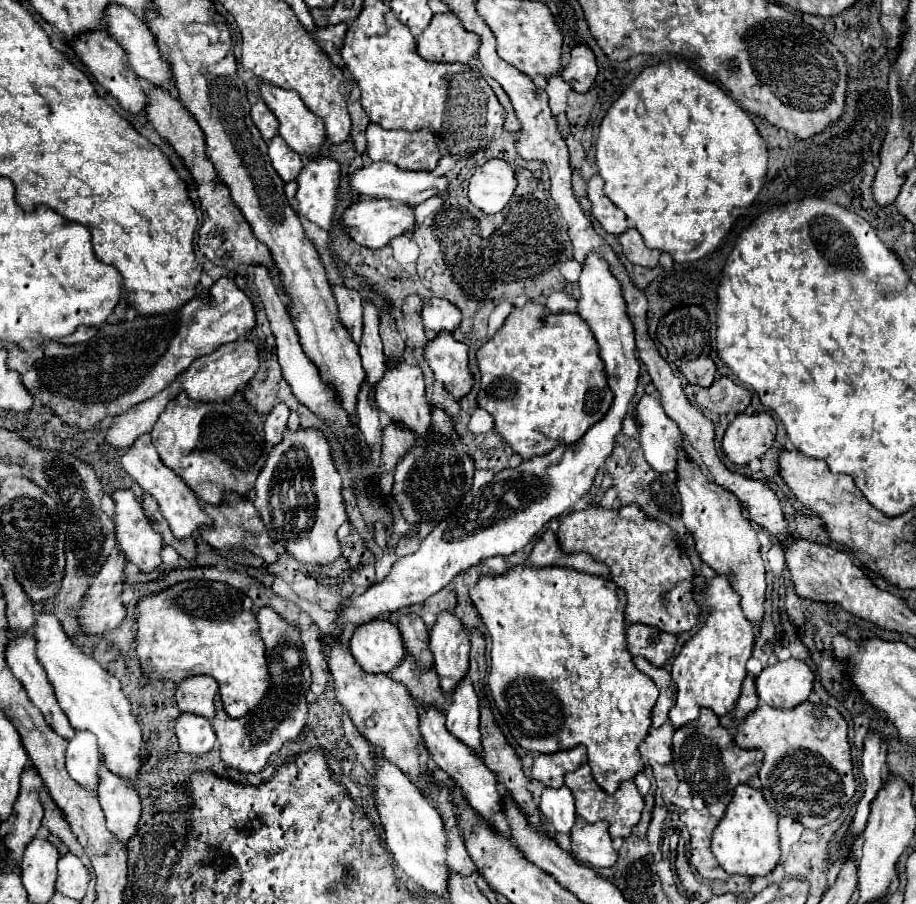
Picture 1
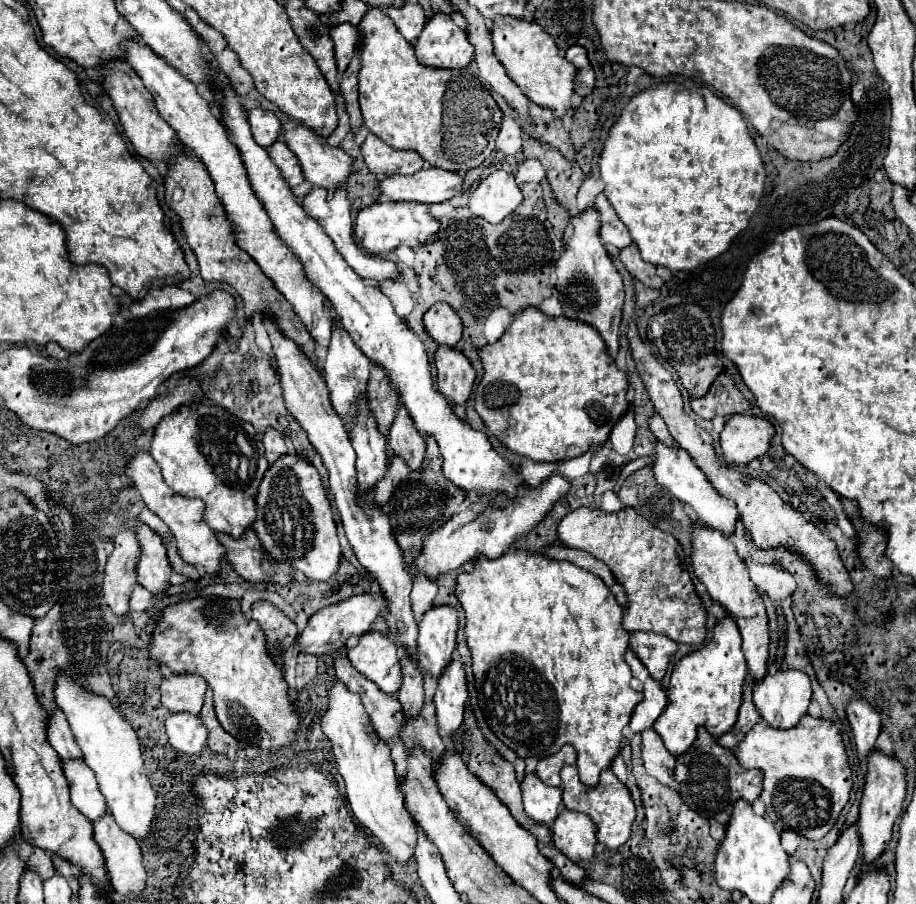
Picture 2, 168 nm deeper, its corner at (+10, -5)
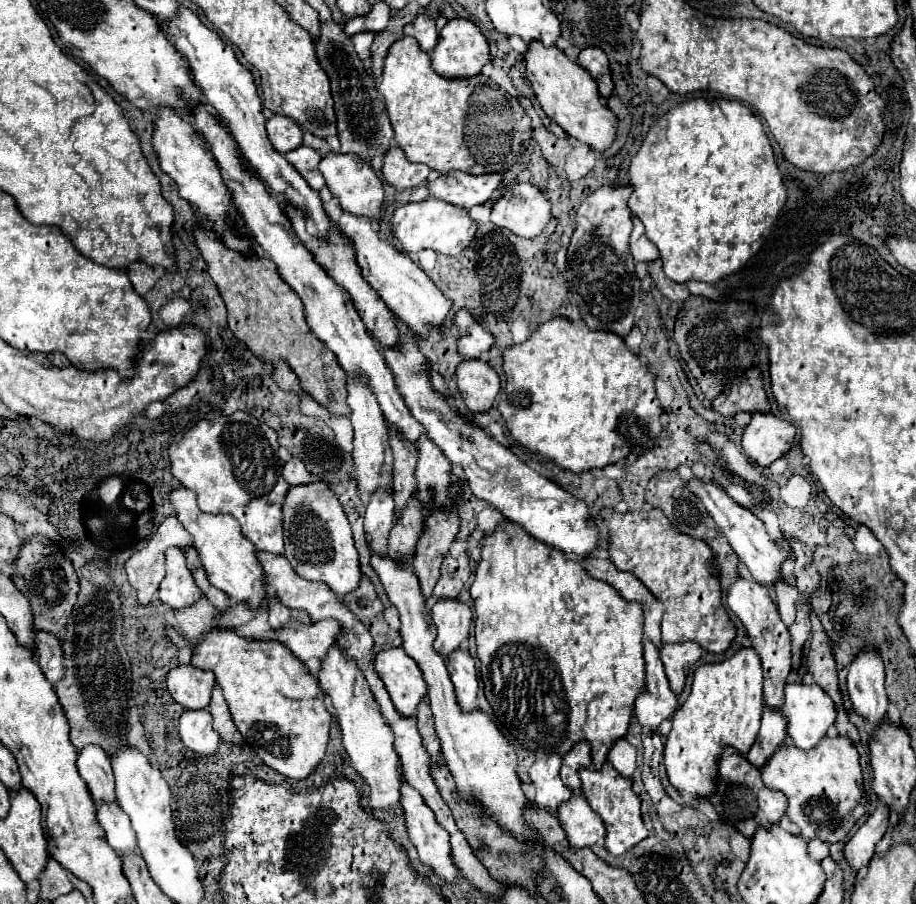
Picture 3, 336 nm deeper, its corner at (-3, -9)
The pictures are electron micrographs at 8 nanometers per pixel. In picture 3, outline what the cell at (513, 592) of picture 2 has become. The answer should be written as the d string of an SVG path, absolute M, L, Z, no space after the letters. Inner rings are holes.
M513 523L481 541L481 561L469 593L475 603L475 639L485 697L499 723L525 749L539 755L569 753L567 727L571 727L571 747L577 741L589 741L593 765L597 771L603 769L611 747L625 737L633 703L645 689L641 605L625 601L613 585L589 577L579 561L567 559L565 553L533 539Z

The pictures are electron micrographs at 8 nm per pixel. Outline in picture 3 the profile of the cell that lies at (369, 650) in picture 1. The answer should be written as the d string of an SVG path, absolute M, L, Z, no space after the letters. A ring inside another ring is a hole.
M391 647L377 653L373 665L399 713L413 717L419 701L427 693L427 685L417 663L401 647Z

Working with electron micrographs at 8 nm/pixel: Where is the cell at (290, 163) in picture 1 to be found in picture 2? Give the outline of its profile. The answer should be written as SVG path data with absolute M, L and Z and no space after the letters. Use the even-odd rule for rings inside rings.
M282 139L276 141L276 143L268 149L268 155L270 155L270 159L280 167L282 177L286 179L286 183L288 183L290 187L296 187L296 185L300 185L300 183L304 181L302 167L300 167L296 155L288 149L288 145L286 145Z

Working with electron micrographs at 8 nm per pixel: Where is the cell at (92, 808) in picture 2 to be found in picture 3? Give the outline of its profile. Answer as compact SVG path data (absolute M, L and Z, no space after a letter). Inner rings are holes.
M95 801L95 807L97 807L97 821L105 829L109 845L121 855L139 851L135 833L131 829L131 823L125 811L121 811L119 805L105 803L105 801Z

